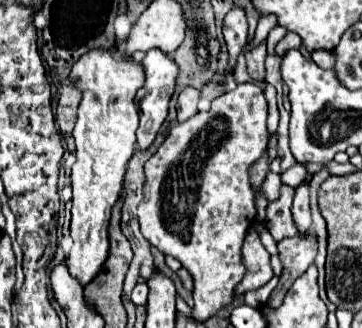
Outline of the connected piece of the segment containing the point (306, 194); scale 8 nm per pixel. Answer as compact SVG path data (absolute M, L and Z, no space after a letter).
M304 180L296 188L296 196L294 196L294 204L292 204L292 214L294 214L294 220L298 224L298 232L300 234L310 232L312 216L310 216L310 182L308 180Z

